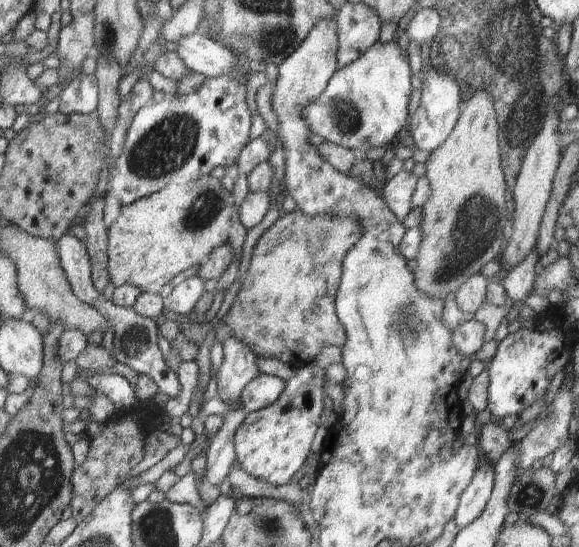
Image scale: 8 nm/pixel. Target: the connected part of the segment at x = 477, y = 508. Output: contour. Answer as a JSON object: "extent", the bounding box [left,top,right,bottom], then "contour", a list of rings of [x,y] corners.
{"extent":[453,459,494,529],"contour":[[[484,459],[479,464],[471,484],[463,491],[457,507],[453,522],[457,523],[459,529],[465,528],[473,520],[481,516],[485,510],[487,500],[491,498],[494,486],[494,463]]]}

